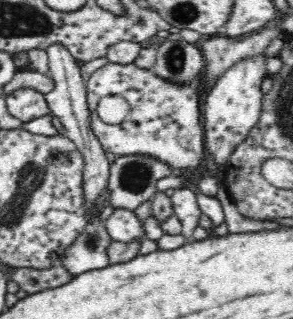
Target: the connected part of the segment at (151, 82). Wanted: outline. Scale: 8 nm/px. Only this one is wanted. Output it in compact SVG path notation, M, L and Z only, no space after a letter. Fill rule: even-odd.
M108 63L98 69L85 83L87 102L92 119L92 131L106 152L117 156L146 155L172 166L192 169L203 158L204 130L201 129L200 95L204 91L204 71L188 86L178 86L144 70L136 63ZM107 95L122 95L129 105L129 119L120 125L108 125L99 119L98 102Z

